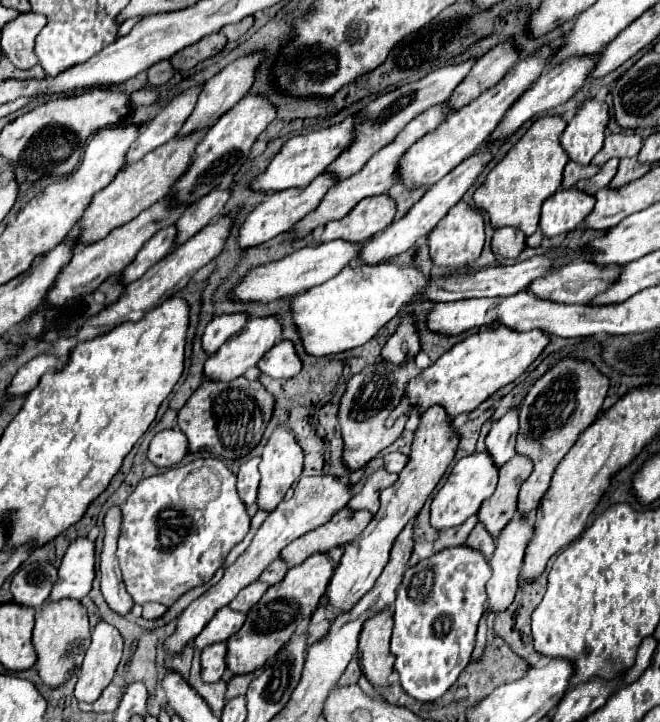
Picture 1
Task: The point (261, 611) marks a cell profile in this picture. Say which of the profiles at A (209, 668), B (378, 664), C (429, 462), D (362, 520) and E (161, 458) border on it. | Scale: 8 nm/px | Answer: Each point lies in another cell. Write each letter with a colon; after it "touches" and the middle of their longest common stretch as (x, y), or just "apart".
A: touches (225, 655)
B: apart
C: touches (329, 581)
D: touches (307, 557)
E: apart

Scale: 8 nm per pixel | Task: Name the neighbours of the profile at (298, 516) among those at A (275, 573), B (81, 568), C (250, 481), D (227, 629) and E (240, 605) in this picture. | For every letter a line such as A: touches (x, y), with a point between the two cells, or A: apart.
A: touches (266, 567)
B: apart
C: apart
D: touches (208, 621)
E: touches (240, 591)

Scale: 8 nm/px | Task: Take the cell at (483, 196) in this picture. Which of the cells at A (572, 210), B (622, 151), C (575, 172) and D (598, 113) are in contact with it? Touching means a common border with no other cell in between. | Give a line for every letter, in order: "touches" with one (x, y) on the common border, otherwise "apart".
A: touches (542, 204)
B: apart
C: touches (562, 174)
D: touches (562, 146)

